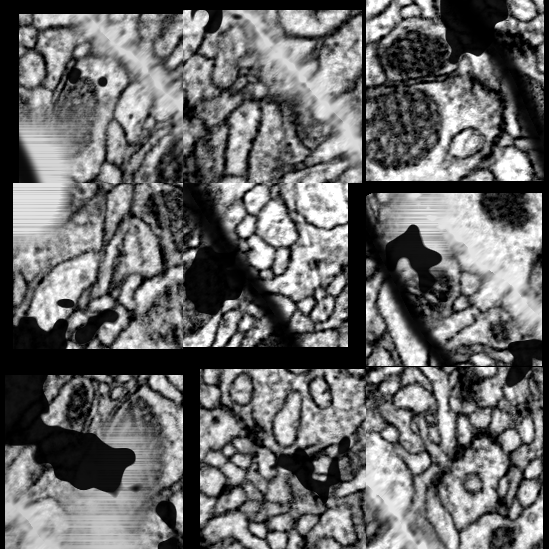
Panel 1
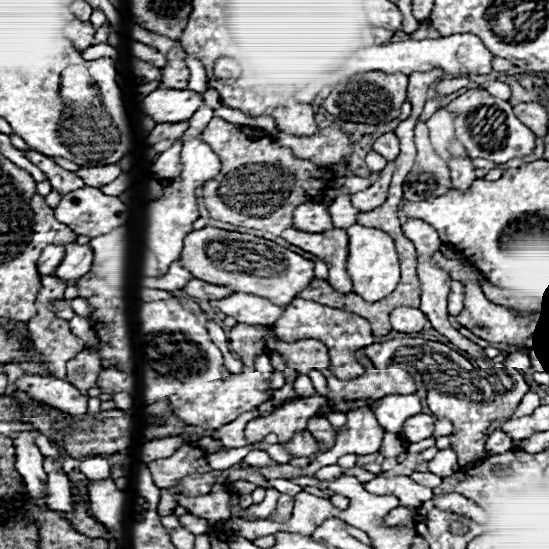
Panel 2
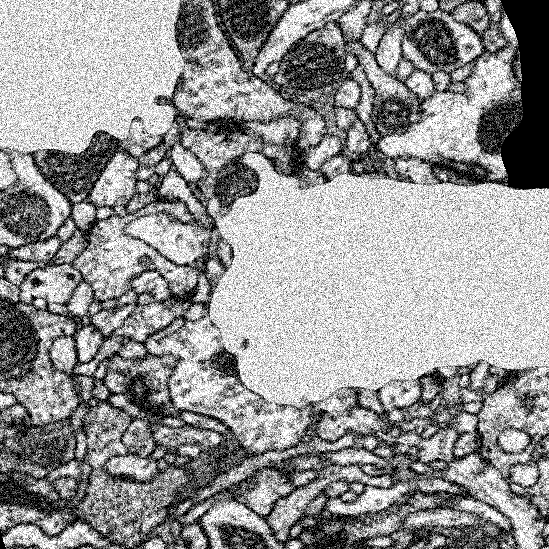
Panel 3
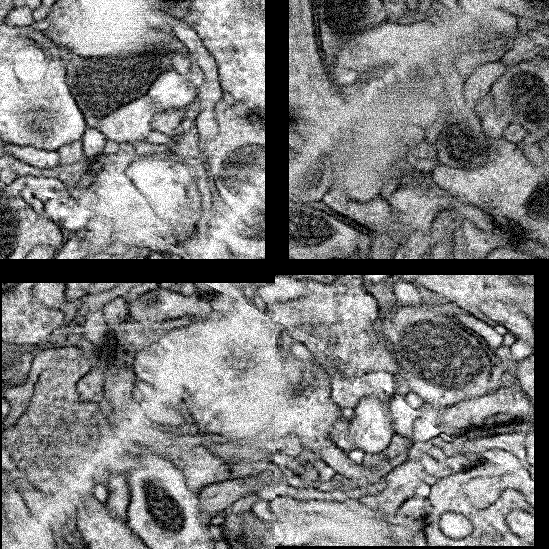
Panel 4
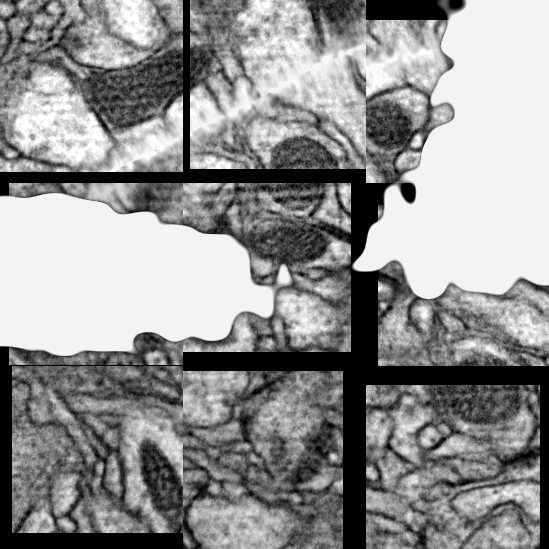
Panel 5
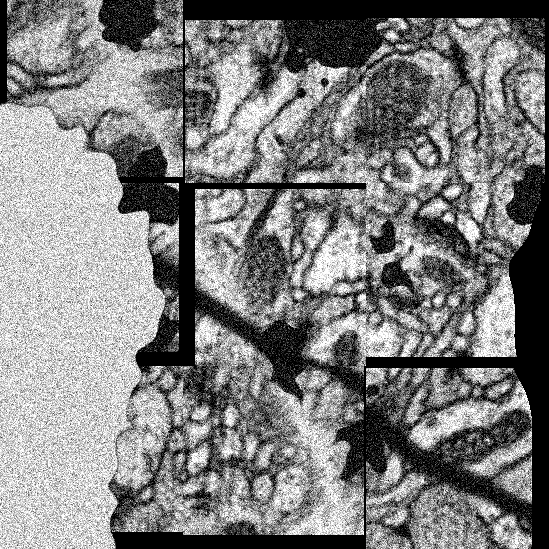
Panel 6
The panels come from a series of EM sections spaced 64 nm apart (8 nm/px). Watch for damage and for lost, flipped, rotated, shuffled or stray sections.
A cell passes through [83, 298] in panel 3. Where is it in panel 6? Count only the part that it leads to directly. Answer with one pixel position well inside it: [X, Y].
[195, 432]

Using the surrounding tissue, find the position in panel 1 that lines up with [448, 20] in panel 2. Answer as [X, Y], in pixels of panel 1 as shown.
[370, 319]

